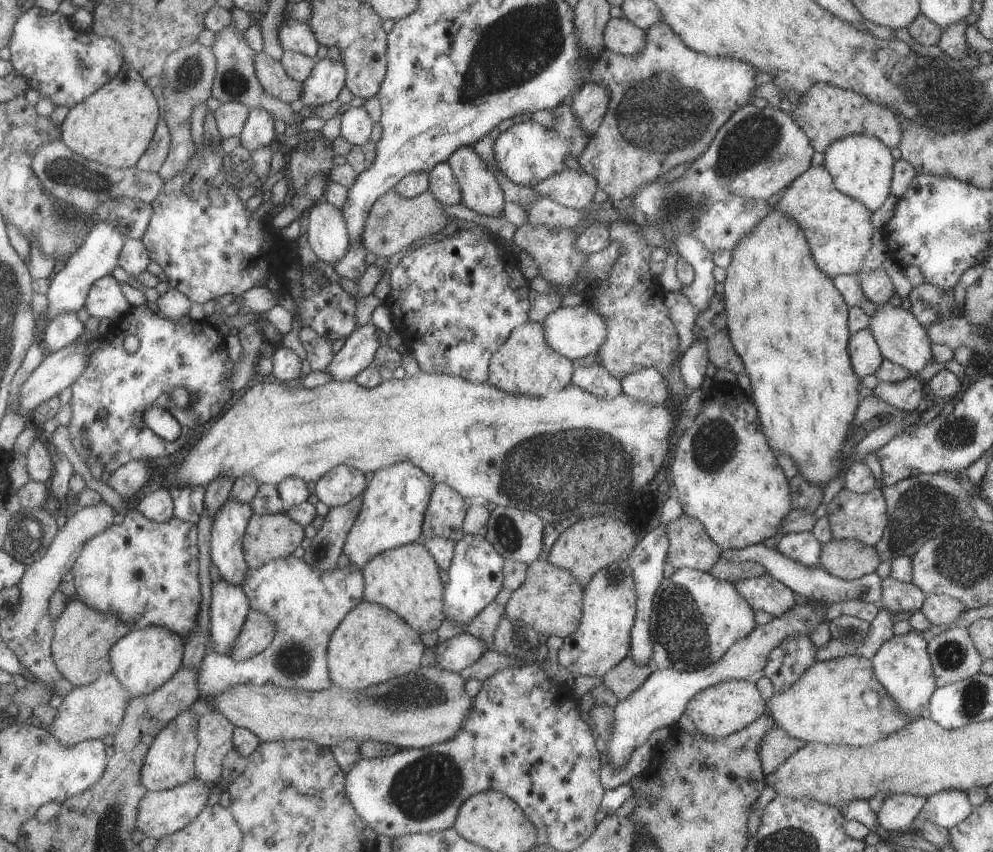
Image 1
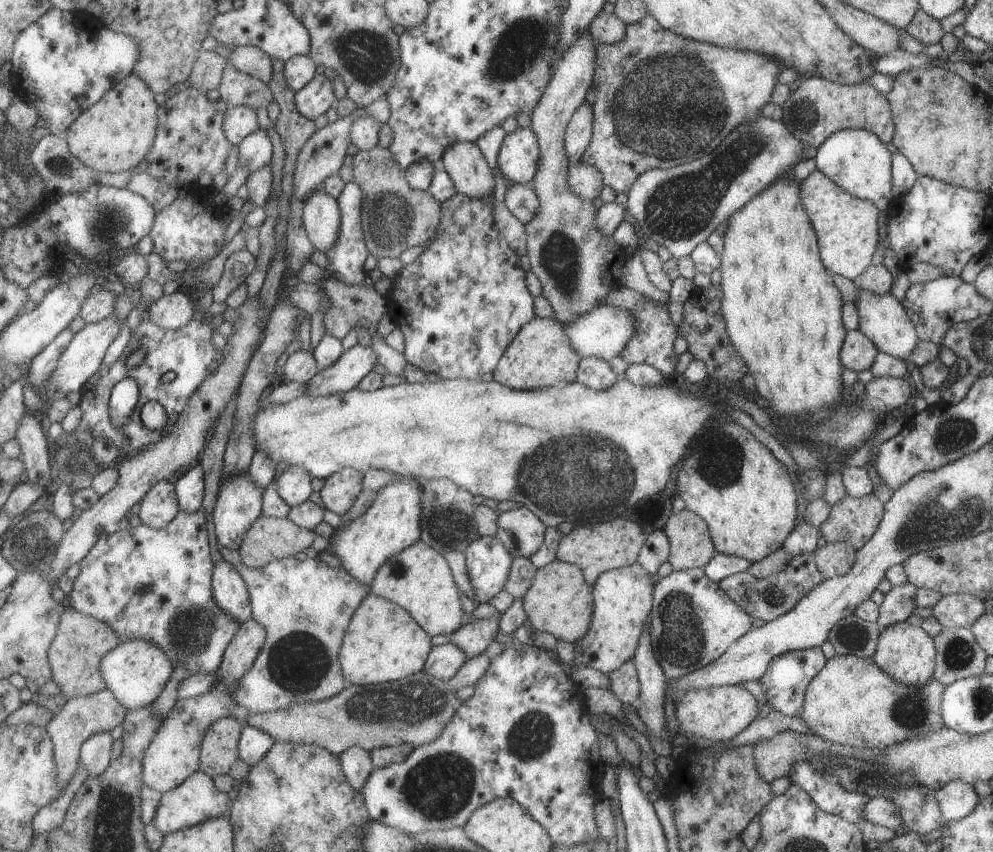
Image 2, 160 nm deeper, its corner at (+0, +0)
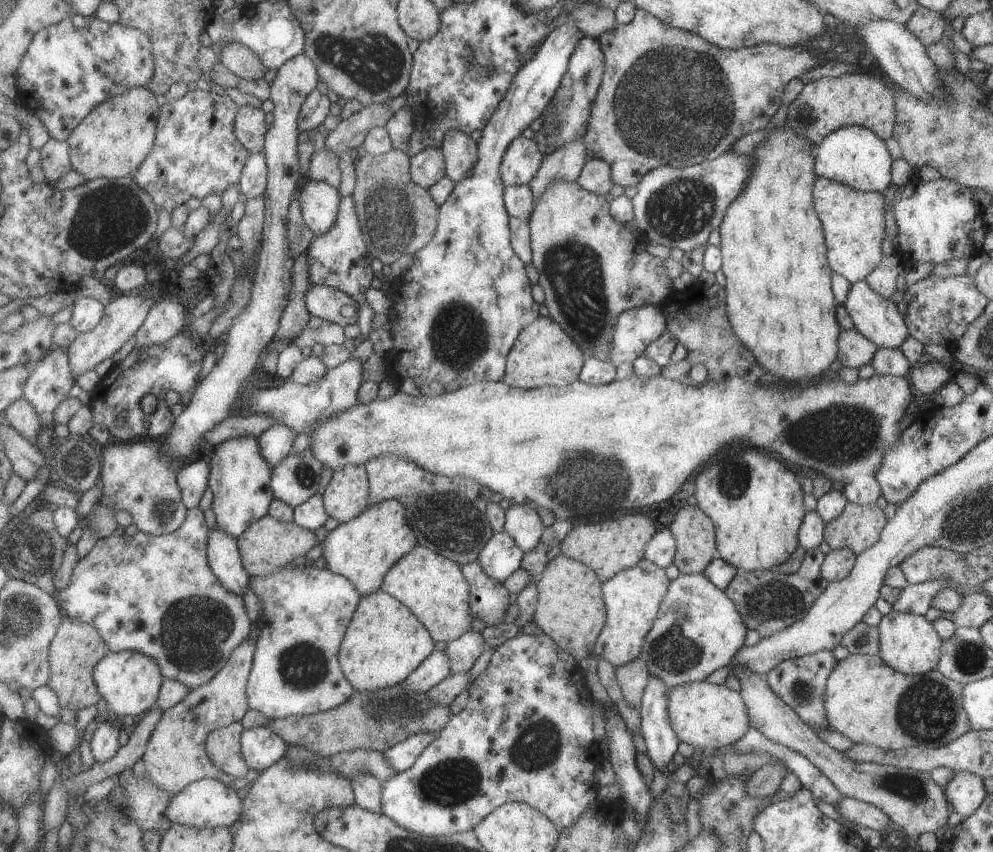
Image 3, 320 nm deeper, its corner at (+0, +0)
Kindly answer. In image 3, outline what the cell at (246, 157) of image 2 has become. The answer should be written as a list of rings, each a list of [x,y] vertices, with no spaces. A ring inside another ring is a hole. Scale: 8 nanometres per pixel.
[[[250,153],[245,161],[244,167],[240,170],[241,176],[238,180],[238,190],[247,199],[261,197],[266,187],[266,162],[264,153]]]

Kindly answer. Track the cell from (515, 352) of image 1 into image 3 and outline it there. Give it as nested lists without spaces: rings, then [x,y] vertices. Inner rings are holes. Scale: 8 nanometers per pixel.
[[[538,316],[518,332],[505,359],[503,382],[511,388],[535,389],[545,385],[565,388],[579,380],[584,359],[577,345],[553,319]]]

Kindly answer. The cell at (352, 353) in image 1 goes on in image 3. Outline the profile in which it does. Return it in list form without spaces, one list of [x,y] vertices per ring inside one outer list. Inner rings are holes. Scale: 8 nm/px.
[[[351,356],[339,366],[328,369],[326,375],[315,384],[298,385],[289,380],[285,380],[282,386],[270,389],[248,389],[245,385],[238,388],[237,401],[233,401],[230,406],[228,416],[239,417],[244,411],[251,415],[267,415],[277,423],[292,428],[295,433],[312,433],[314,424],[324,421],[330,416],[350,409],[358,402],[358,390],[361,386],[362,364]],[[243,394],[248,395],[246,403],[241,400]]]

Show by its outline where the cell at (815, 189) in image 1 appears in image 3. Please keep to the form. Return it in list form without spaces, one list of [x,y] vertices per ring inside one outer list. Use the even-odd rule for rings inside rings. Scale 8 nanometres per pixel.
[[[817,177],[812,188],[813,206],[822,224],[829,268],[833,273],[844,276],[849,282],[863,281],[864,278],[881,262],[881,240],[887,237],[883,224],[885,200],[880,192],[861,192],[850,186]]]

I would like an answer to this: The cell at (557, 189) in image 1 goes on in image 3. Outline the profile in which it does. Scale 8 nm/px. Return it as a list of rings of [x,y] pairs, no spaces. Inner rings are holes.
[[[595,156],[587,157],[575,182],[581,188],[598,195],[607,194],[614,184],[611,180],[609,165]]]

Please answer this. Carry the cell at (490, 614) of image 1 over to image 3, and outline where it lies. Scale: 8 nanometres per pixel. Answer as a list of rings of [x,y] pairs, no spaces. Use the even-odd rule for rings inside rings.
[[[472,630],[465,632],[455,640],[446,642],[444,653],[449,661],[449,675],[467,673],[485,647],[481,633]]]

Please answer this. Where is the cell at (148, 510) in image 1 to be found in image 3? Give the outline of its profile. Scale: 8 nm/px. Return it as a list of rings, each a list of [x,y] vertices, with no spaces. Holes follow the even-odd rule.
[[[110,439],[102,448],[100,460],[101,496],[98,504],[110,511],[125,510],[135,523],[136,530],[153,536],[177,530],[186,517],[173,462],[160,451],[153,439],[115,441]]]

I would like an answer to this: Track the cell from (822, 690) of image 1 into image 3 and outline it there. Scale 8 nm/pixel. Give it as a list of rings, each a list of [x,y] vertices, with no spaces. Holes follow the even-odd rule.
[[[847,655],[837,661],[826,680],[824,708],[832,730],[852,740],[855,745],[871,745],[886,751],[909,747],[936,749],[970,730],[961,706],[962,684],[944,677],[936,668],[918,675],[906,675],[889,668],[877,655]]]

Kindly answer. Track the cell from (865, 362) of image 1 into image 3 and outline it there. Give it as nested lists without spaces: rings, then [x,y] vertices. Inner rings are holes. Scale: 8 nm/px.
[[[855,327],[841,329],[837,339],[836,359],[844,367],[859,369],[863,364],[870,364],[877,347]]]

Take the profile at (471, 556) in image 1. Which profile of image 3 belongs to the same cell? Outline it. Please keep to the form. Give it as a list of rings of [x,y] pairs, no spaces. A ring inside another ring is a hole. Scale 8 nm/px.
[[[503,530],[491,535],[483,545],[477,562],[487,576],[502,583],[513,571],[520,568],[523,553],[511,536]]]

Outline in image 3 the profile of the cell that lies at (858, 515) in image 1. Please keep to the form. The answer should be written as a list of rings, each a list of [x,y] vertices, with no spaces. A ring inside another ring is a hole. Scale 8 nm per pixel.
[[[847,501],[843,512],[824,524],[823,542],[826,542],[831,549],[846,548],[858,555],[879,540],[881,529],[886,524],[887,519],[883,510],[875,503],[858,505]]]

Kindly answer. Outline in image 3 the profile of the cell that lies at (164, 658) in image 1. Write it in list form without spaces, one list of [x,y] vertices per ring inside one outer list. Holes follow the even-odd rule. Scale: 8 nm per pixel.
[[[137,651],[108,652],[94,666],[92,679],[108,710],[119,719],[125,715],[137,719],[147,713],[153,707],[163,680],[153,660]]]

